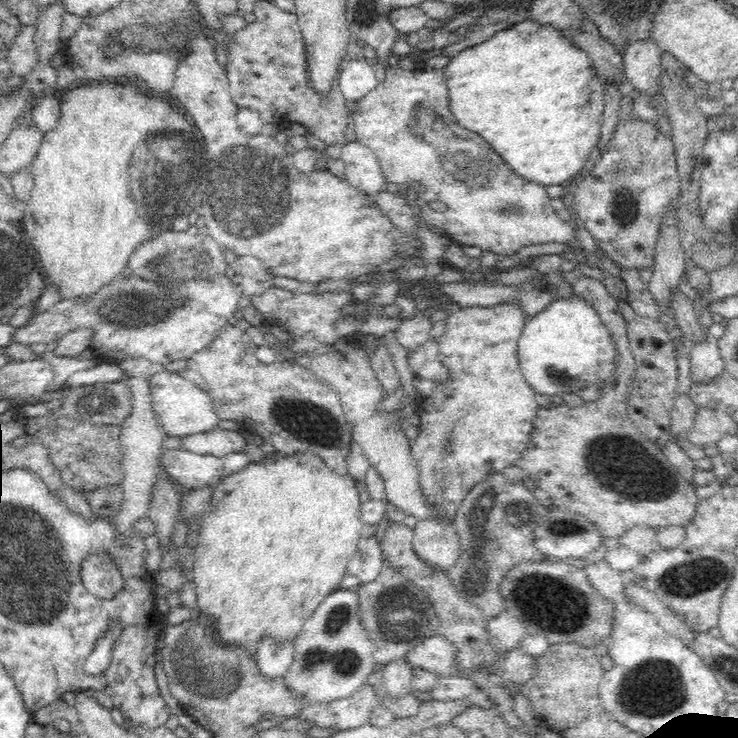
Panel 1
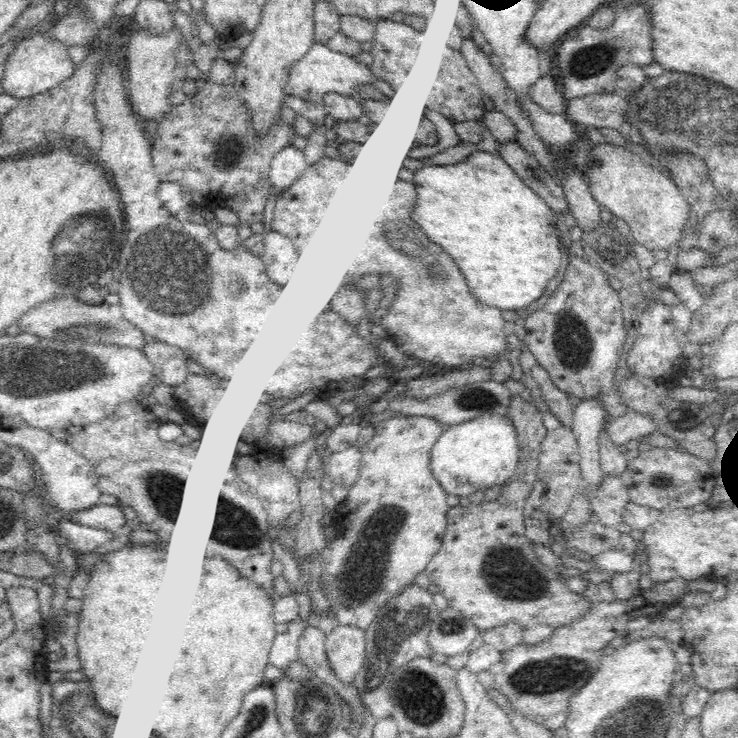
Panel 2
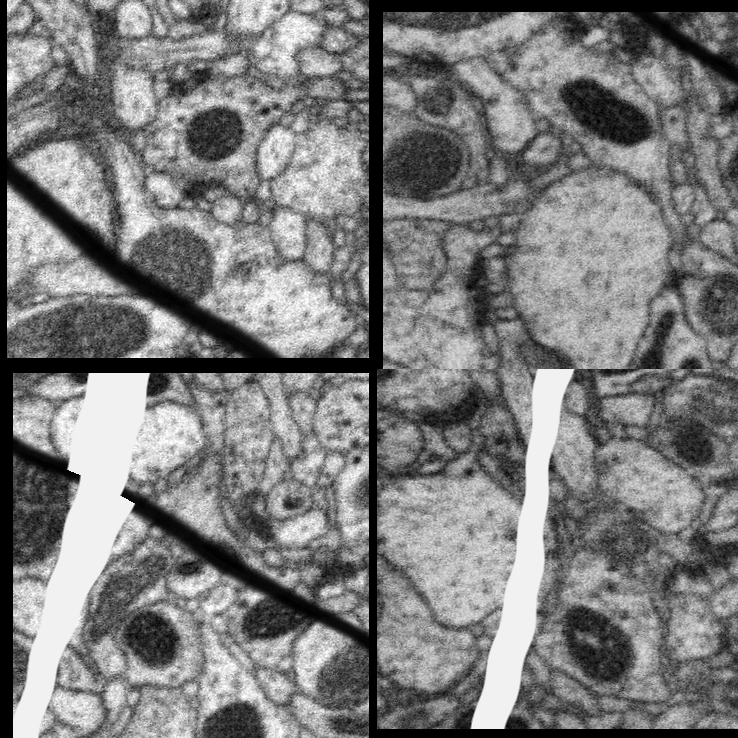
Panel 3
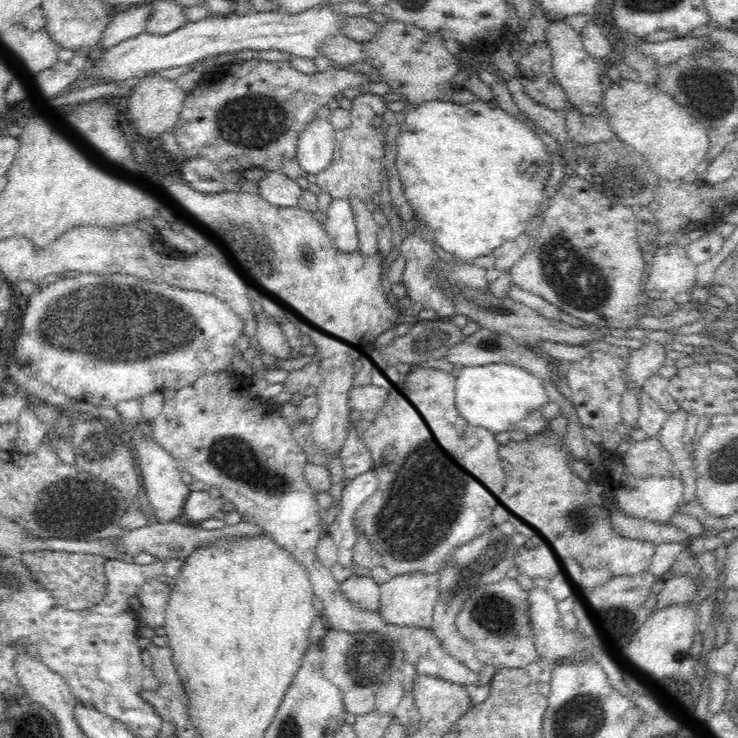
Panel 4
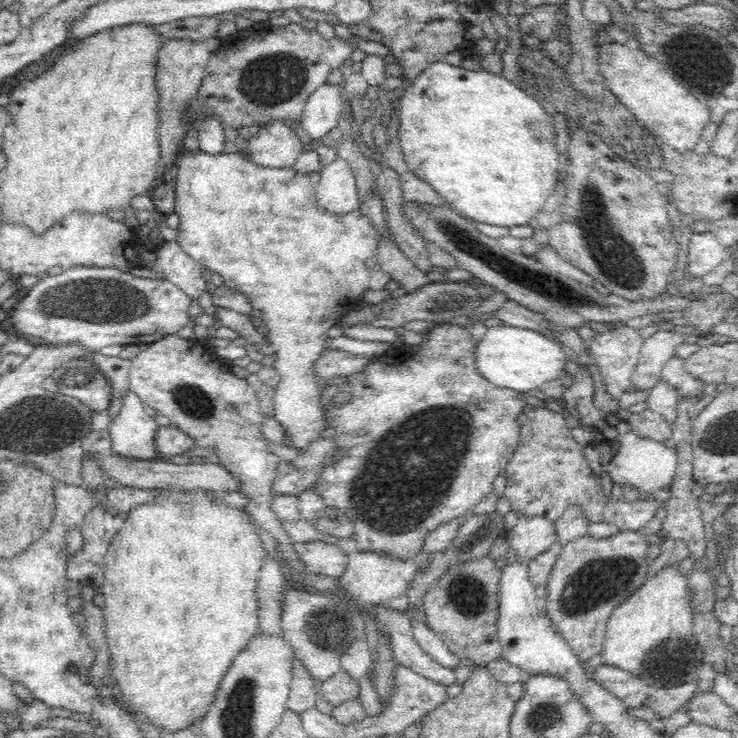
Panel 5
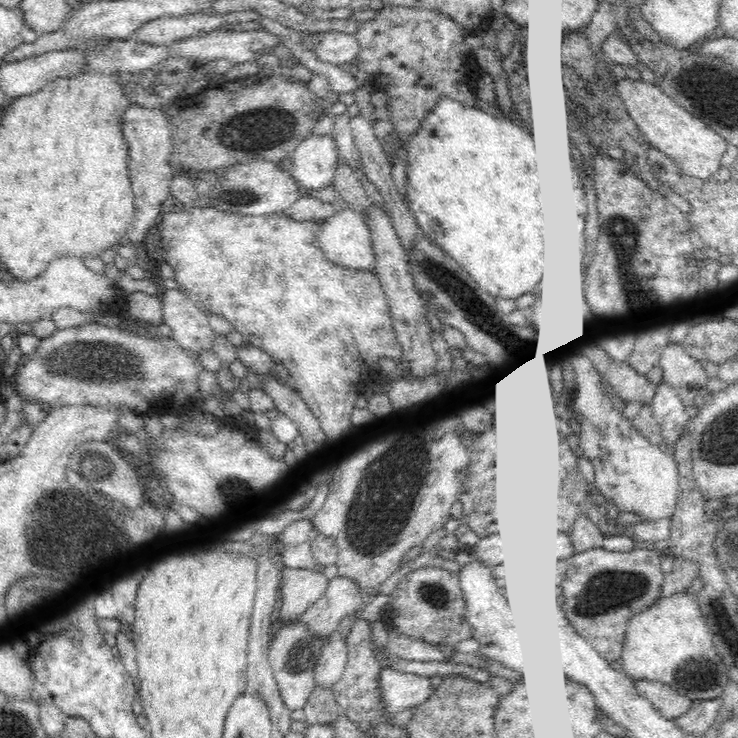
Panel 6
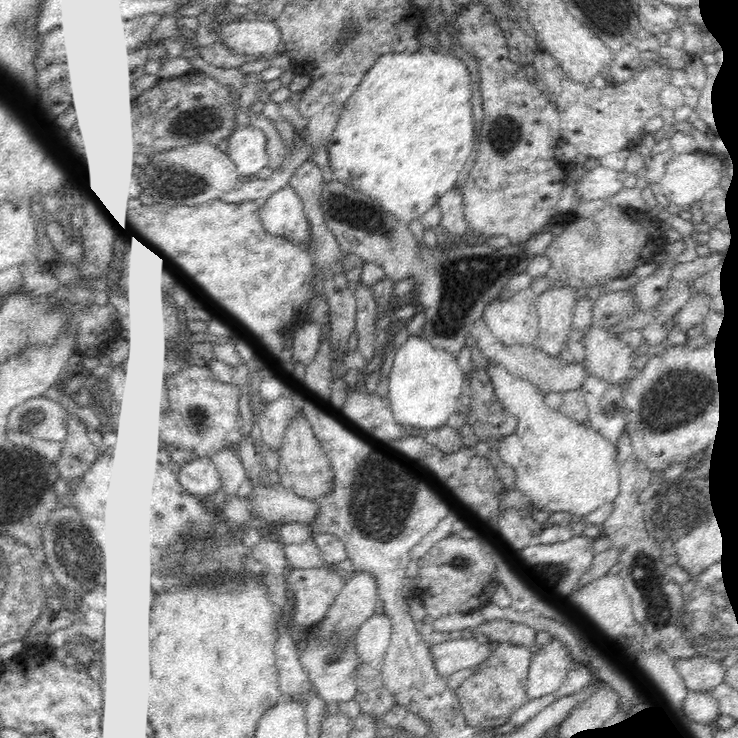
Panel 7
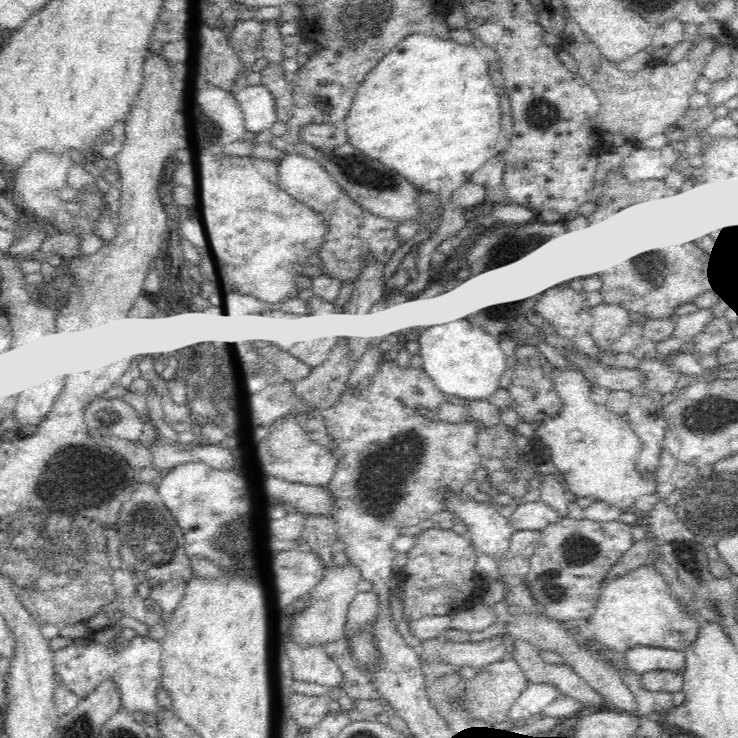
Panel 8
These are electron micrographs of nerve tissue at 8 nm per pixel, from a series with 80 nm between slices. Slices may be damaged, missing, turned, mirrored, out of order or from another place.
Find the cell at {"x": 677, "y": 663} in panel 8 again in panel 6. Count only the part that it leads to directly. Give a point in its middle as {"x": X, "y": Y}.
{"x": 666, "y": 700}

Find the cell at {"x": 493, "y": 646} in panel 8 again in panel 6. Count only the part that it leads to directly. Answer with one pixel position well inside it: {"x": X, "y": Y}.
{"x": 403, "y": 690}

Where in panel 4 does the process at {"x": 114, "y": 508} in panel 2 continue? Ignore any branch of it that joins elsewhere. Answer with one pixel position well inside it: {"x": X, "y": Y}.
{"x": 200, "y": 506}

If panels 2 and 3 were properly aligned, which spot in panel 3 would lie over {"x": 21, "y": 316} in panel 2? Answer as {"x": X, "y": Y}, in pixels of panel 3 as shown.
{"x": 56, "y": 283}

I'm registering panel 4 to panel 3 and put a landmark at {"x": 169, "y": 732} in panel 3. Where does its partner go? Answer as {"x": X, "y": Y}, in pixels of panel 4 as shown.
{"x": 513, "y": 716}

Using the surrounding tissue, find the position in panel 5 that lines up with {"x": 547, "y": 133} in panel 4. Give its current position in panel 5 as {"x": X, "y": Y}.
{"x": 547, "y": 96}

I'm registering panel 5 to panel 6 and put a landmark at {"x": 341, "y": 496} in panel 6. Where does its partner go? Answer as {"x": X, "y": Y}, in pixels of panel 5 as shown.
{"x": 342, "y": 471}

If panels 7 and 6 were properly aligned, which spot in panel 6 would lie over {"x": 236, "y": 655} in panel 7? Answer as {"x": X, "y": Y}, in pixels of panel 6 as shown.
{"x": 214, "y": 649}

